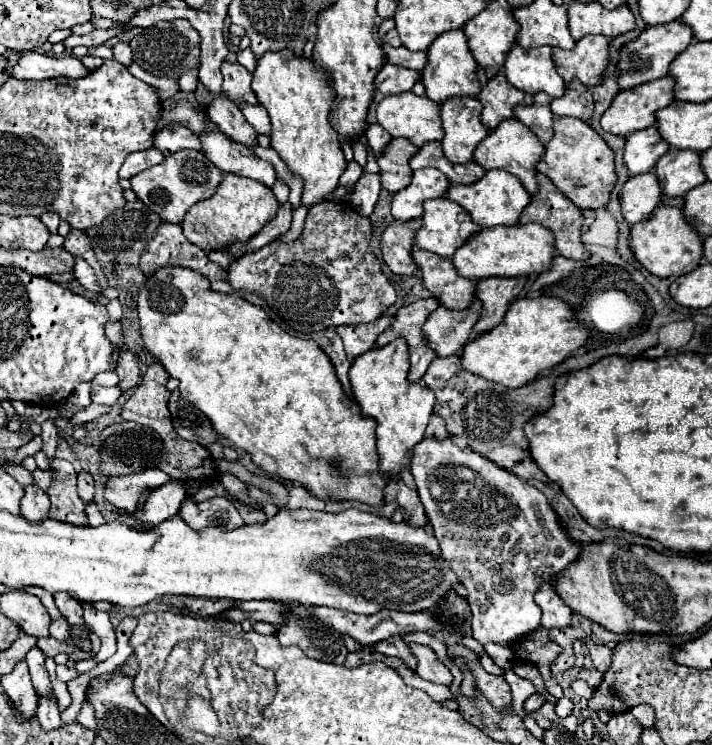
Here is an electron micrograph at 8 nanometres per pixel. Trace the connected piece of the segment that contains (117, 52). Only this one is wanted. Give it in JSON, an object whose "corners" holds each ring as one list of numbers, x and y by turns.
{"corners":[[116,43,116,45,112,47,112,51,114,51,114,59,116,59,116,61,120,61,120,63,124,63,124,65,128,65,128,63,132,61,132,51,128,49,128,43]]}

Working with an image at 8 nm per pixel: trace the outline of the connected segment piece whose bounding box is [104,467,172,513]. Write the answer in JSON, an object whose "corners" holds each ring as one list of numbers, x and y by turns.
{"corners":[[144,469,134,475,120,475,110,477,104,497,111,504,121,509,128,509,130,513,136,511,140,497,154,487,170,483,172,477,162,469]]}

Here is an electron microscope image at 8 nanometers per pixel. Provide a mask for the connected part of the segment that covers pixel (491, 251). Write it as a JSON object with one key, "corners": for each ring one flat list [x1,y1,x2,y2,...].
{"corners":[[540,223,526,225,510,225,510,227,484,227,474,233,462,247,456,249,452,263,454,269,468,279,484,279,484,277,518,277,518,275,538,275,548,269,548,261,552,259,552,233,544,229]]}

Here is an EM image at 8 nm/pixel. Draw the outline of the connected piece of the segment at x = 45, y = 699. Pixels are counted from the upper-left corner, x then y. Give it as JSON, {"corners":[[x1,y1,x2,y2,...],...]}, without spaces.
{"corners":[[38,695,38,711,36,711,36,715,40,719,40,725,44,725,44,729,54,729,54,727,62,725,58,701,54,697]]}

